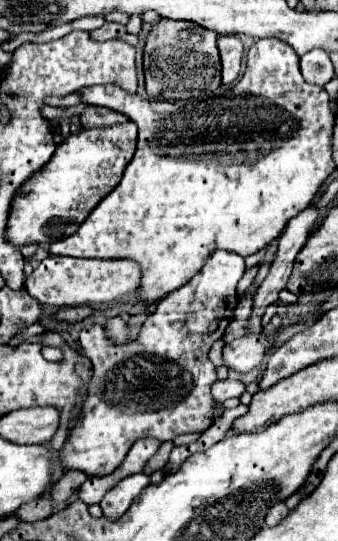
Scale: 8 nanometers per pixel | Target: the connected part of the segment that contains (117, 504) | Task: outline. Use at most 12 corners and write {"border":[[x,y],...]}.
{"border":[[146,473],[130,475],[112,487],[100,507],[104,517],[120,519],[150,485]]}

